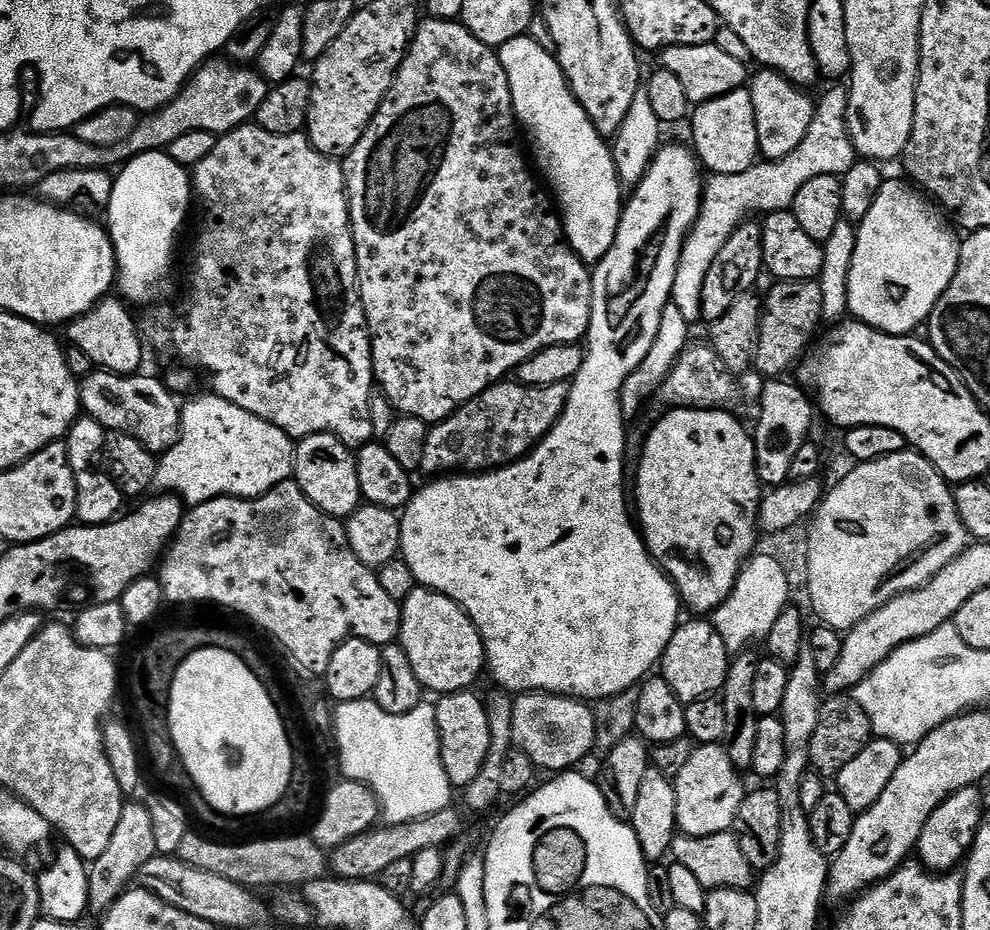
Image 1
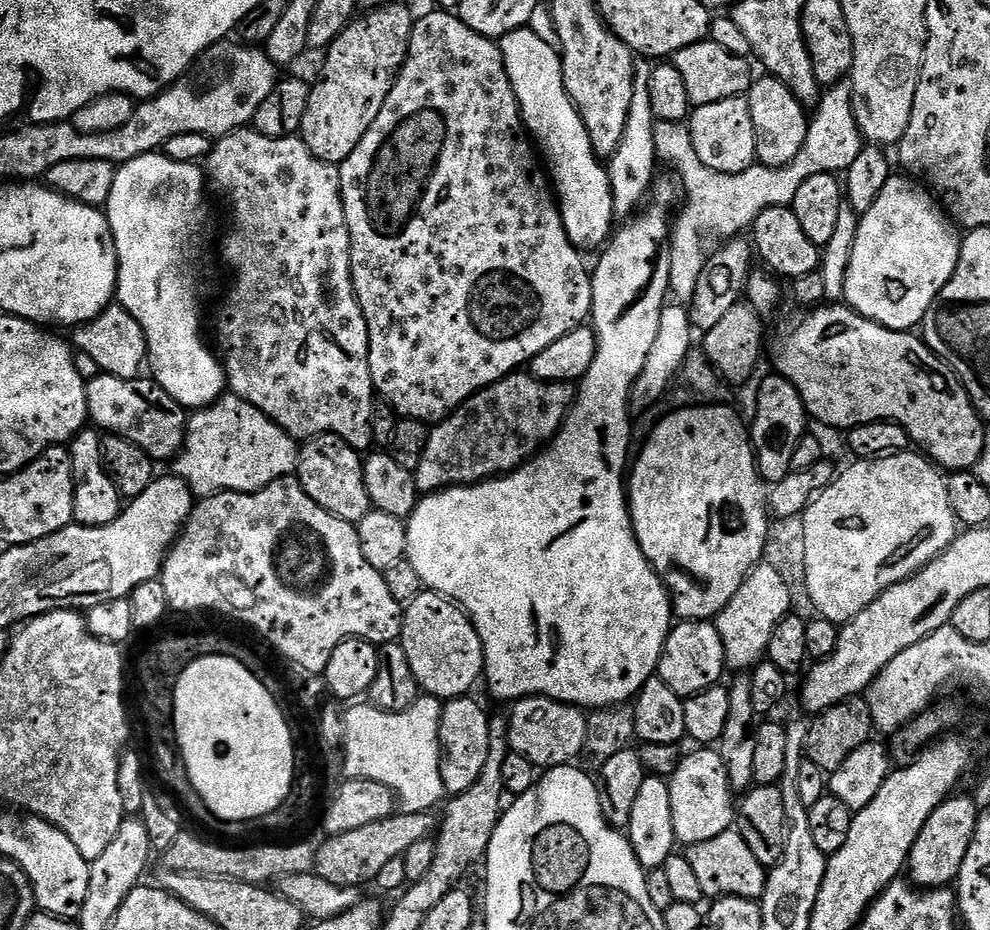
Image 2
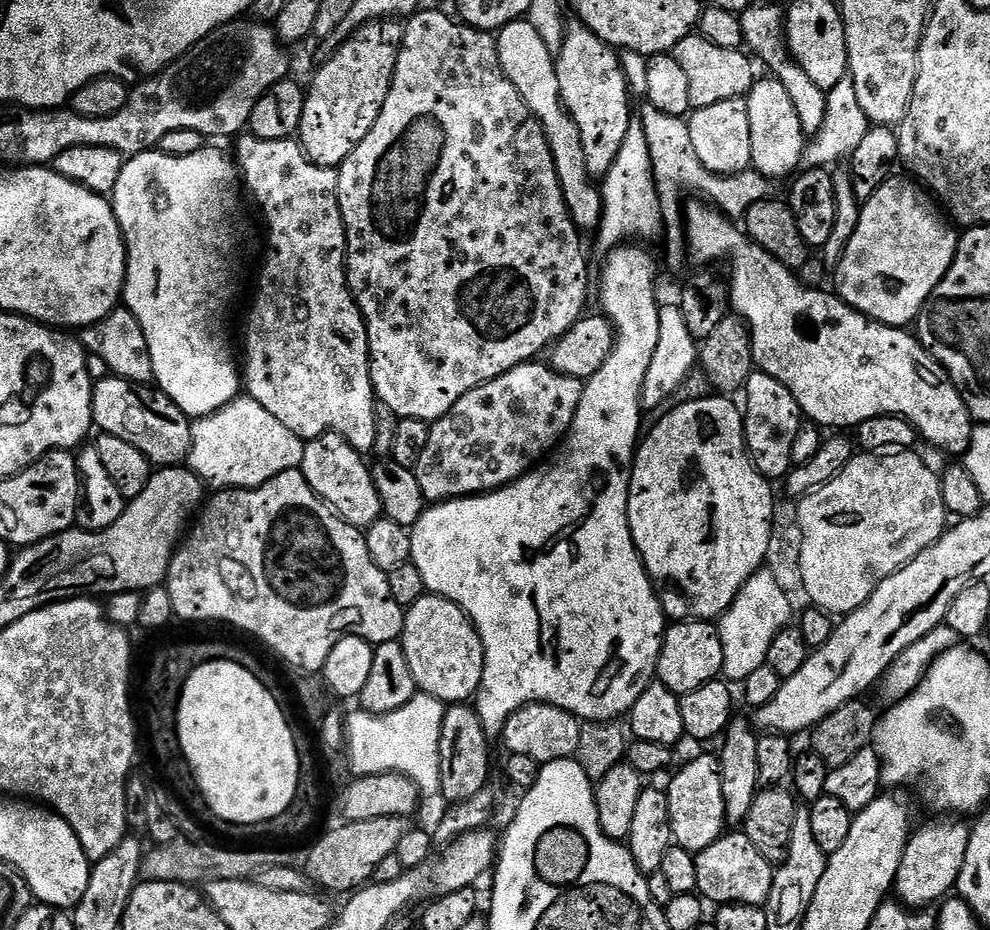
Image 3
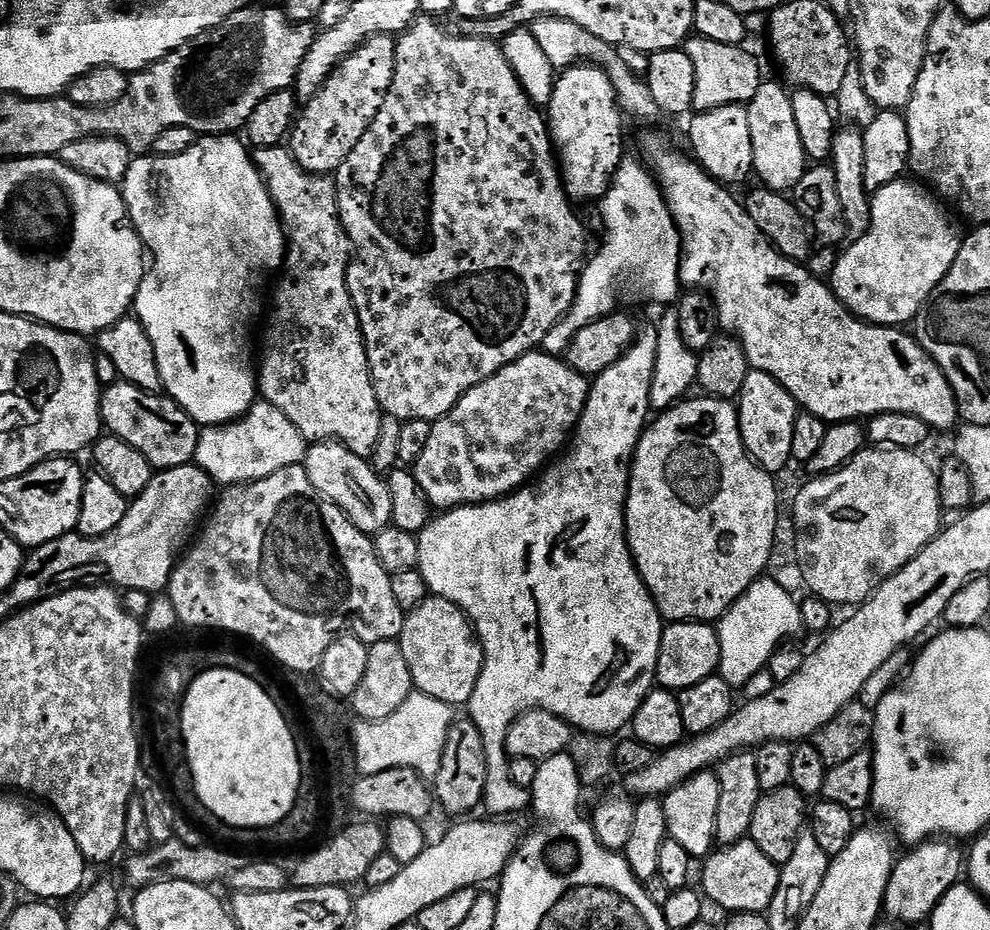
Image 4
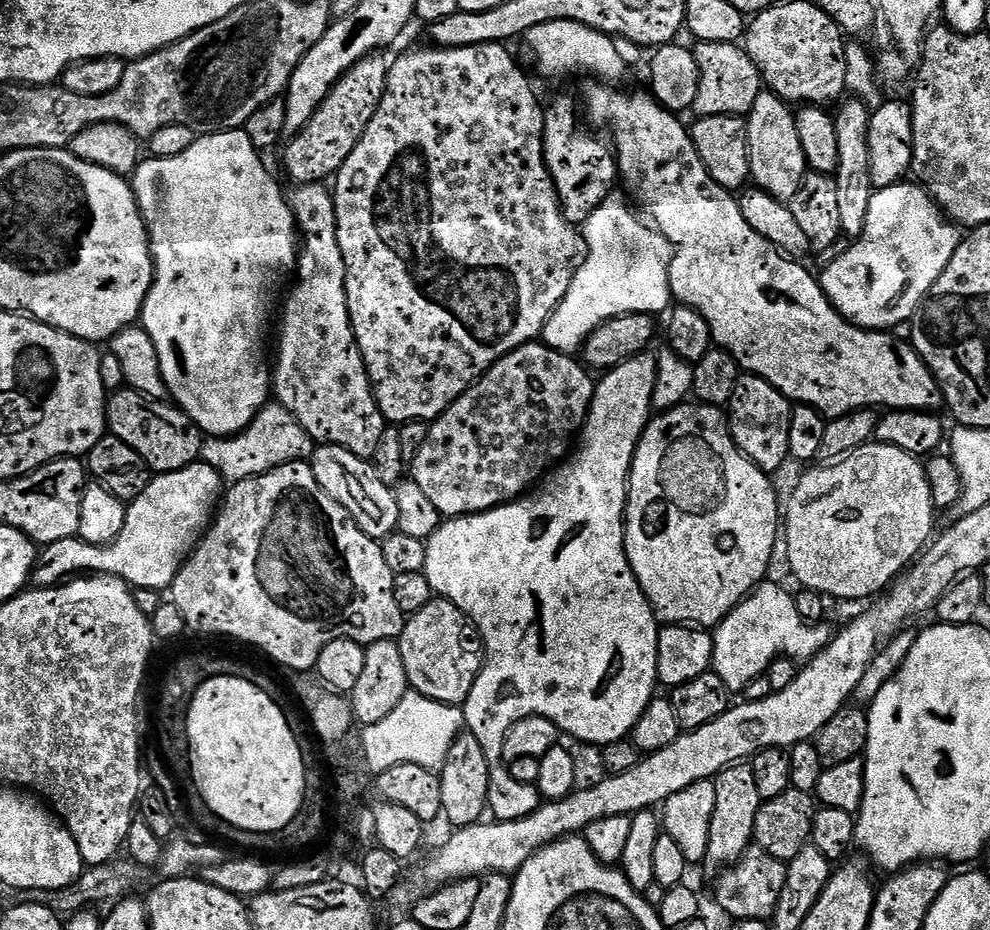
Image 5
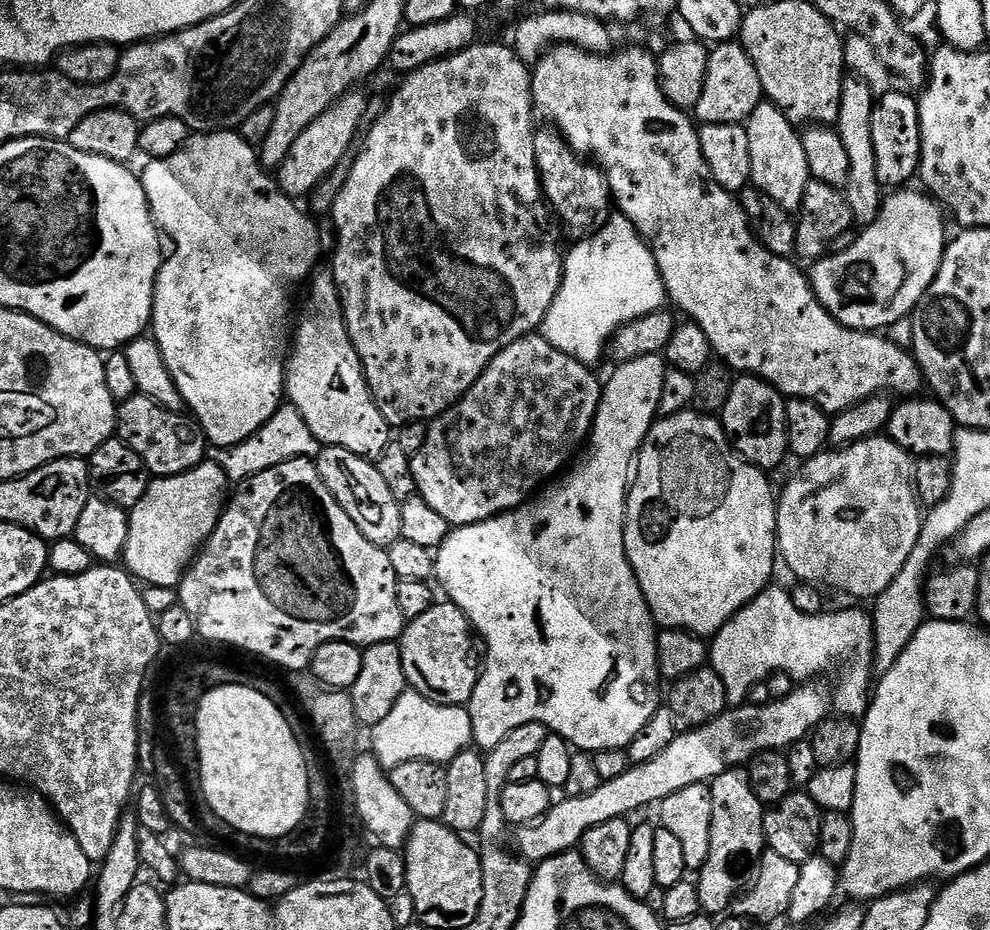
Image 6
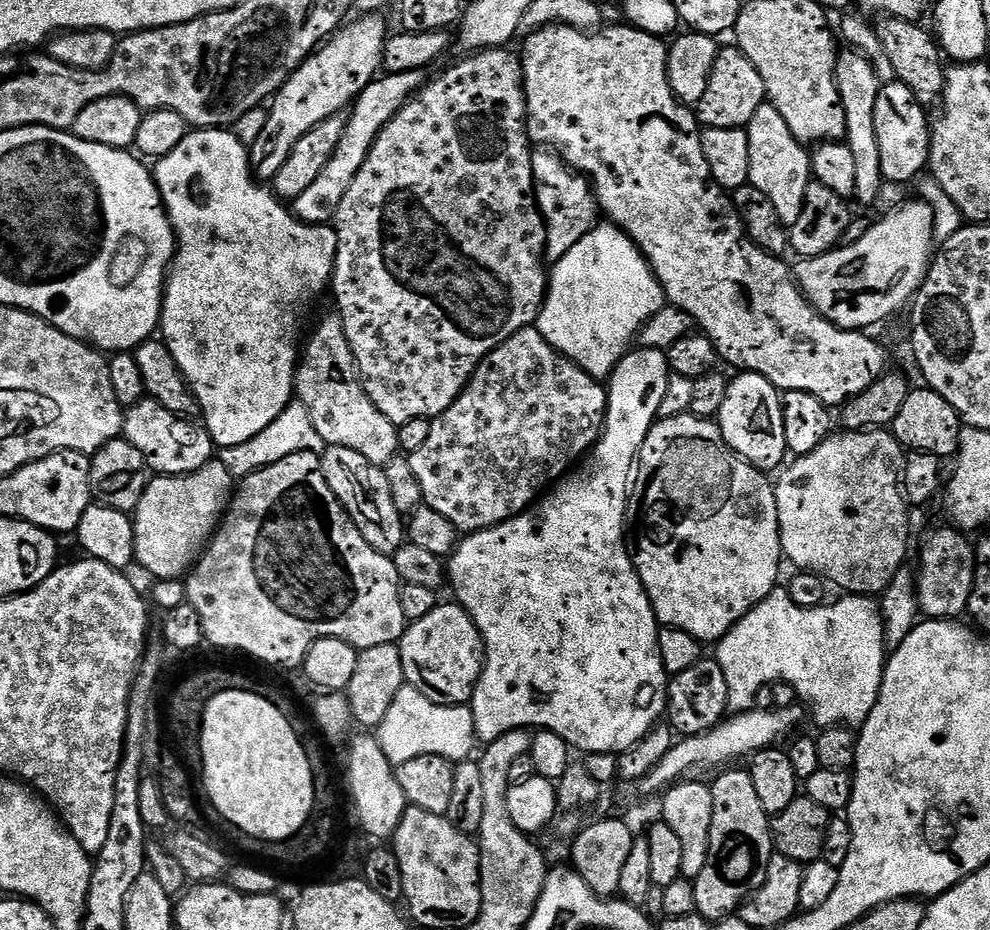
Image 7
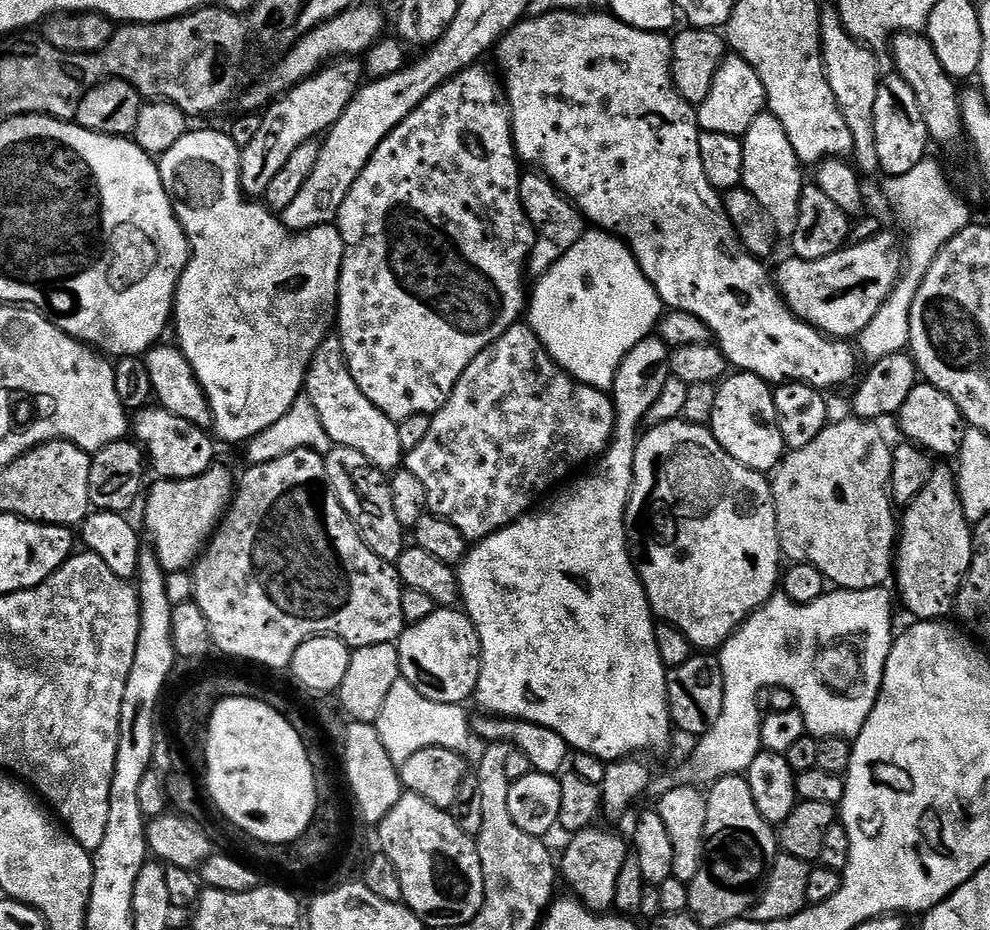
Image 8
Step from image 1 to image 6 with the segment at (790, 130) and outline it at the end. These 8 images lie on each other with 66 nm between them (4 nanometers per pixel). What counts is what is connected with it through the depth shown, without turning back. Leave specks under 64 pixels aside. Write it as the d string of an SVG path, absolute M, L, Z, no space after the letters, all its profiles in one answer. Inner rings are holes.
M762 102L746 121L746 127L750 138L752 184L766 193L778 206L782 206L782 210L790 214L799 213L810 177L806 150L802 150L797 125L790 123L782 110L778 110L770 102Z

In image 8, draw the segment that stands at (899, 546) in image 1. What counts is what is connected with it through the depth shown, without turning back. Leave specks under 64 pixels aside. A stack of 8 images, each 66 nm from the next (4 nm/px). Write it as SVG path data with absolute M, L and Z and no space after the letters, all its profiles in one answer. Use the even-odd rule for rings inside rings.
M833 419L814 442L791 449L775 469L770 483L776 503L781 553L789 561L822 570L825 581L837 589L866 590L887 585L894 576L898 512L890 491L893 445L884 441L875 423L847 419Z

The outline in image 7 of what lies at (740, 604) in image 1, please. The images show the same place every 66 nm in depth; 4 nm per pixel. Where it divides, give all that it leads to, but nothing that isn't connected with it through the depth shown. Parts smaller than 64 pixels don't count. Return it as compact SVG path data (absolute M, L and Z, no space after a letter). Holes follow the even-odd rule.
M777 590L757 608L747 612L719 640L715 645L714 658L722 666L722 674L726 674L728 706L733 713L749 711L753 707L752 696L759 688L785 680L794 686L797 697L806 705L820 728L847 726L856 730L868 721L884 681L884 619L880 617L879 603L871 595L844 594L841 597L833 604L825 602L819 608L800 608L787 590Z

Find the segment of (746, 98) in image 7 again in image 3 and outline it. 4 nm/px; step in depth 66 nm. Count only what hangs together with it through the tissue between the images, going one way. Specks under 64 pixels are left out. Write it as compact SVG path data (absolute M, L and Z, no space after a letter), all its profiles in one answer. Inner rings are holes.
M699 34L682 38L682 42L678 42L678 46L670 54L686 73L690 85L690 106L693 110L714 106L718 102L730 102L730 98L747 97L758 79L758 73L752 69L753 57L747 51L714 46L714 42Z

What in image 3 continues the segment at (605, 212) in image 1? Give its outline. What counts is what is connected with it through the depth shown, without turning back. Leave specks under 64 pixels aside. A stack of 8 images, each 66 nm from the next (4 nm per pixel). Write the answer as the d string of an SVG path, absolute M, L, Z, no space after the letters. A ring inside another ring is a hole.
M527 18L518 19L513 24L499 29L495 42L506 78L514 82L518 94L522 94L522 102L526 102L536 123L544 129L544 137L548 139L554 166L558 170L558 178L564 191L564 201L570 210L572 221L585 233L595 233L599 229L600 219L604 217L604 198L601 189L597 185L596 188L592 185L595 183L586 170L578 128L574 126L563 102L560 101L556 60L553 54L546 48L541 35L534 30L534 26Z

